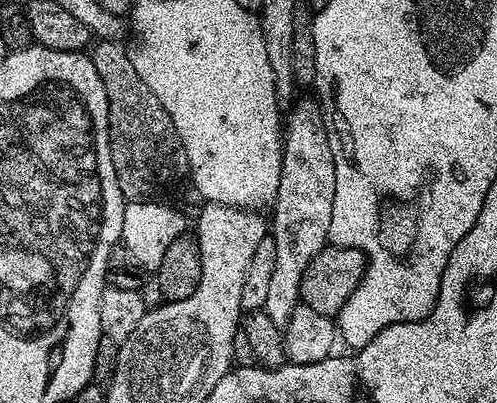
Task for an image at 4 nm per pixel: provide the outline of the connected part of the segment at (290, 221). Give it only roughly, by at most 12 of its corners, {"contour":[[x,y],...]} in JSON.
{"contour":[[325,112],[283,123],[264,310],[285,328],[303,269],[329,243],[335,161]]}

